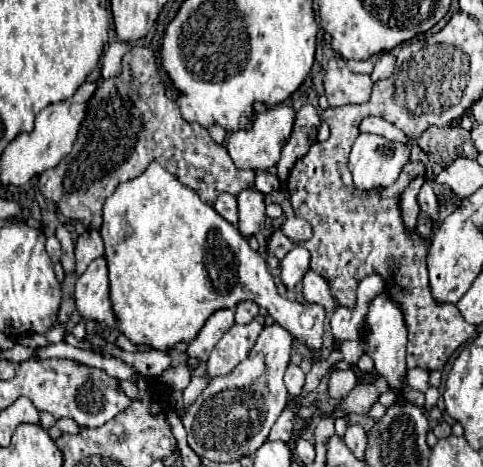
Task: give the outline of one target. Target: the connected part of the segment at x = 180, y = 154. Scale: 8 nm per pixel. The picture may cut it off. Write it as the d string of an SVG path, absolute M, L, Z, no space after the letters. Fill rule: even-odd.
M132 46L128 50L128 54L122 60L122 64L124 64L122 74L102 80L96 88L96 92L92 94L92 98L86 106L86 118L82 122L82 128L78 132L72 152L68 156L64 156L56 168L46 170L42 174L42 186L38 180L40 192L48 200L56 202L56 206L60 208L60 212L66 218L82 222L88 230L100 228L102 206L104 206L104 200L108 198L108 194L112 194L120 182L140 176L152 160L160 162L184 186L196 190L198 196L204 202L208 202L210 206L216 202L216 194L228 192L228 194L236 196L240 190L254 188L254 172L252 170L238 170L234 166L232 158L228 156L224 144L216 144L210 138L208 130L202 128L200 124L186 122L182 118L180 106L172 98L166 96L166 86L160 78L160 68L154 60L156 60L154 50L150 50L146 46Z

